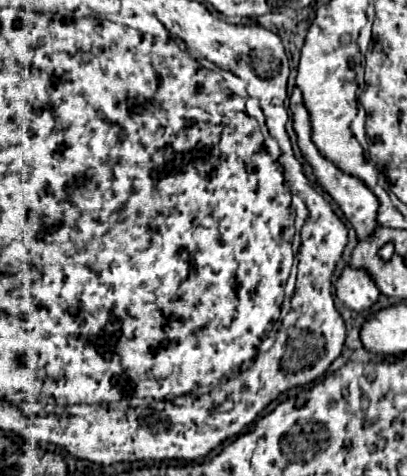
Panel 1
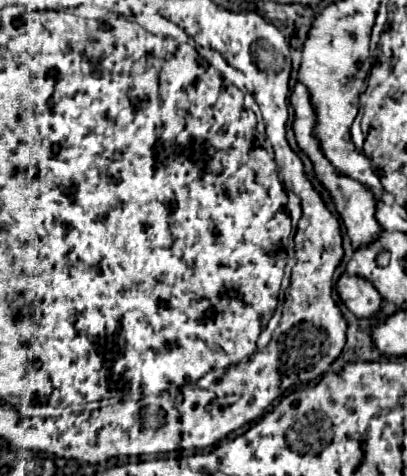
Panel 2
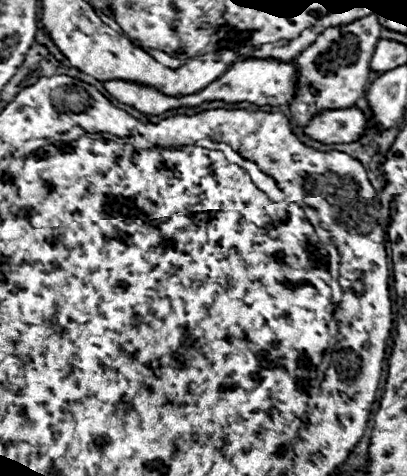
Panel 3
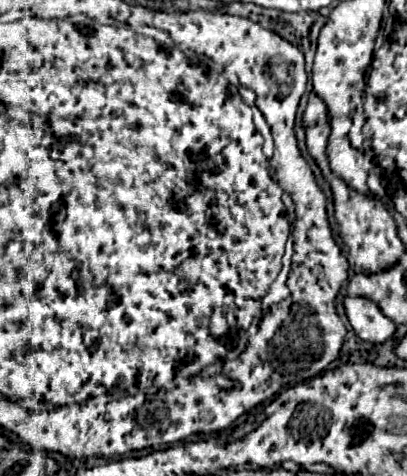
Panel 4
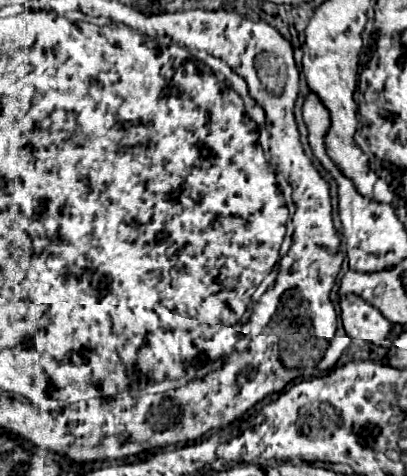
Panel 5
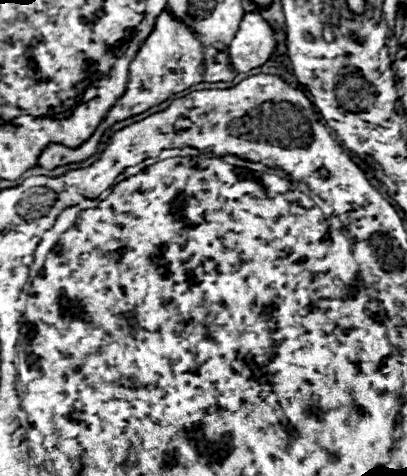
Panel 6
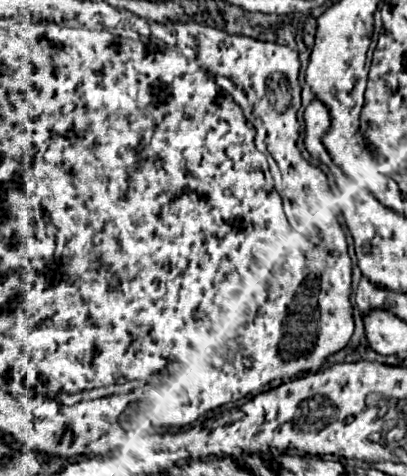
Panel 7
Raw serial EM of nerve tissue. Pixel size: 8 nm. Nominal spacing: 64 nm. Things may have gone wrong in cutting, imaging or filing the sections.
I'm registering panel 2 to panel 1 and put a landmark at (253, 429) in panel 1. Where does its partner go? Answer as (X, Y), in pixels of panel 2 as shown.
(256, 425)

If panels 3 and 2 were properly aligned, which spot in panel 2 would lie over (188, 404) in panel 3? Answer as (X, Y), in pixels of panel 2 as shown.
(51, 293)

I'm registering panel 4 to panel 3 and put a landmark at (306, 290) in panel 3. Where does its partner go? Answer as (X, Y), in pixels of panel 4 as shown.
(195, 348)

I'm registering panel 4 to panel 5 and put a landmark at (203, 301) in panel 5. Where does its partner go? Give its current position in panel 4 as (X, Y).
(211, 308)

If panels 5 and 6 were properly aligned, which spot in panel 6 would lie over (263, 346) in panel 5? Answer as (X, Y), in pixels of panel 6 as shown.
(303, 163)

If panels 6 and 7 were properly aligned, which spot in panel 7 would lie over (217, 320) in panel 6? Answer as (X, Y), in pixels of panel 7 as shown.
(118, 234)

